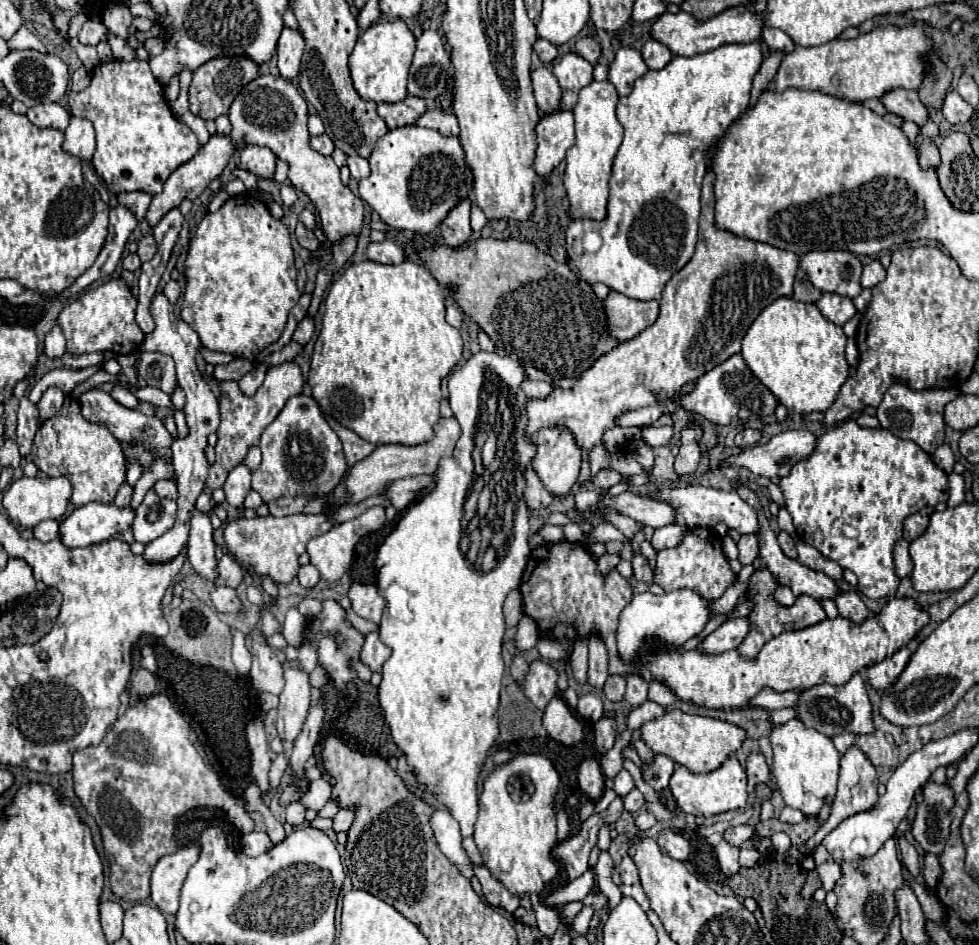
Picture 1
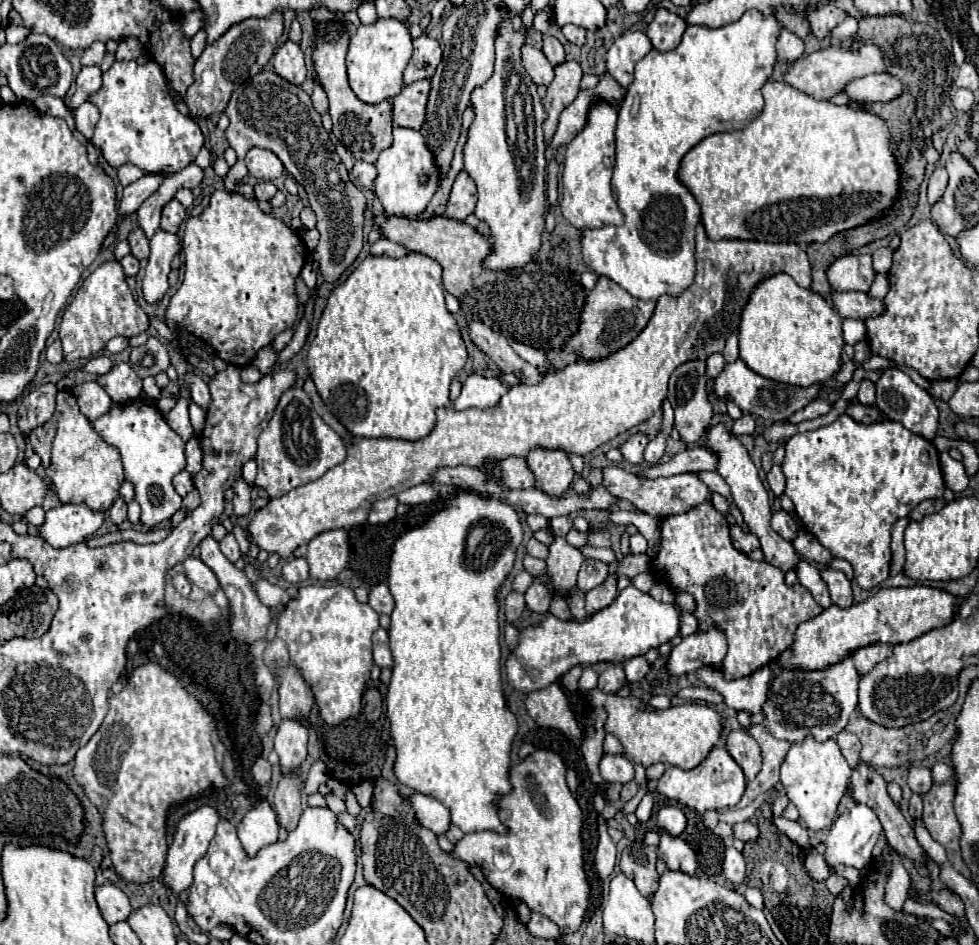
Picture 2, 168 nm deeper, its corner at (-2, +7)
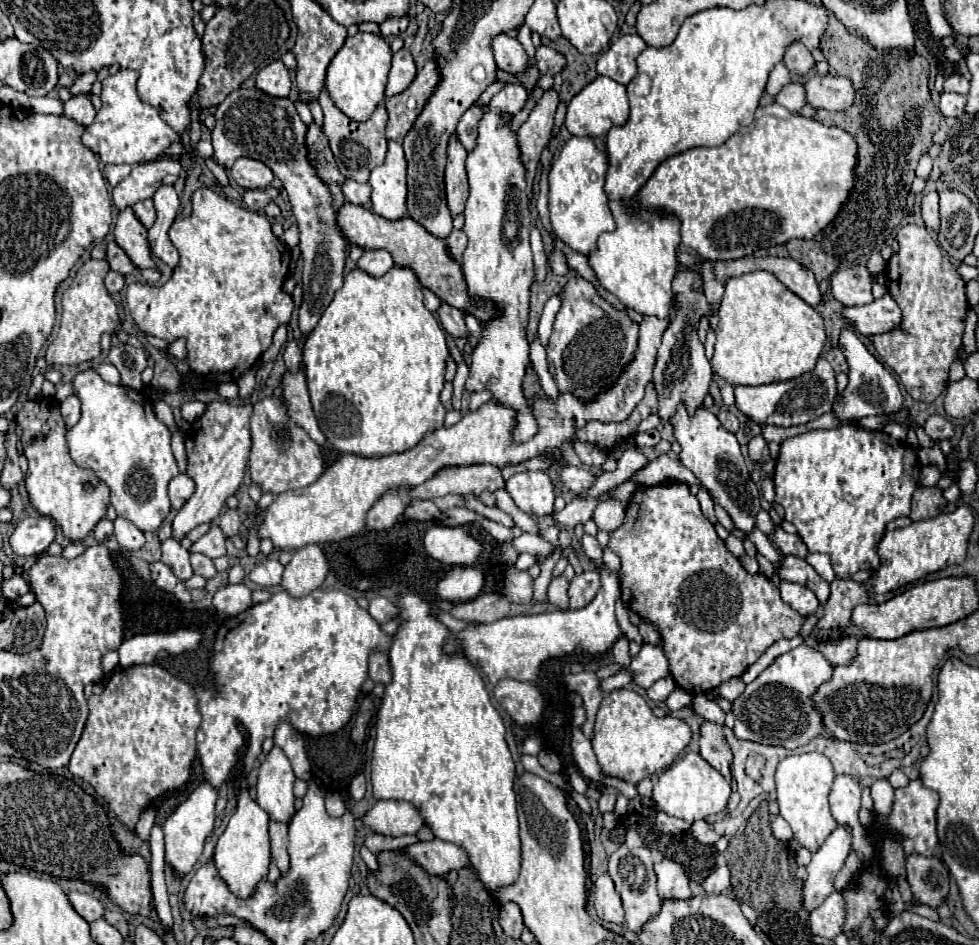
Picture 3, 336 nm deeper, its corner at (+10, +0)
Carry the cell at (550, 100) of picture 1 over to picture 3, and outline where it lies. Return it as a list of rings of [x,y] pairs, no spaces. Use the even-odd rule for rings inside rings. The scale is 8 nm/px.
[[[500,33],[492,39],[490,47],[494,51],[494,59],[496,59],[498,69],[502,69],[506,73],[518,73],[518,71],[526,69],[528,55],[514,35]]]

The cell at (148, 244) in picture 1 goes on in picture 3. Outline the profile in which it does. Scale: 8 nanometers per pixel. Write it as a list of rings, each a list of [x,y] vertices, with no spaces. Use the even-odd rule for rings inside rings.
[[[114,241],[106,245],[106,261],[108,261],[108,265],[110,265],[112,271],[118,271],[122,275],[128,275],[128,273],[134,271],[134,265],[128,259],[128,255]]]

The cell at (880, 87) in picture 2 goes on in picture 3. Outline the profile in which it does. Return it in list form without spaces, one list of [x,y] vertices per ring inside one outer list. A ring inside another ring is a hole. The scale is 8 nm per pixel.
[[[814,75],[804,83],[806,89],[806,103],[814,109],[826,111],[844,111],[854,101],[854,85],[846,77],[834,75]]]

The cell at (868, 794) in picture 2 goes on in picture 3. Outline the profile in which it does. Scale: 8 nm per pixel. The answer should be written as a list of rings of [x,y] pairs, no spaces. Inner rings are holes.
[[[910,855],[906,859],[906,873],[910,889],[916,901],[922,905],[938,909],[940,903],[948,897],[950,875],[938,857]]]

